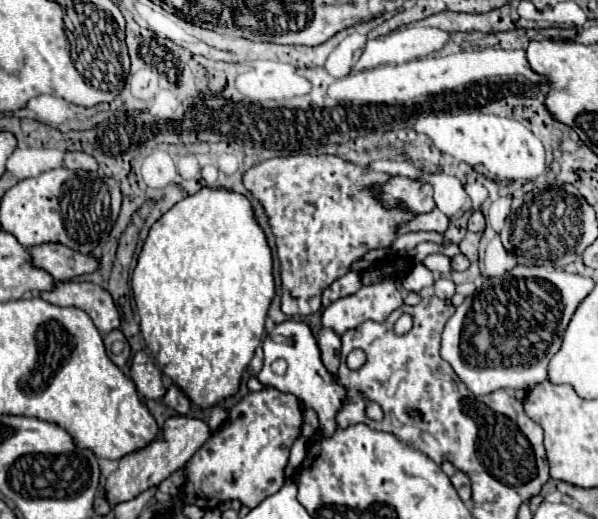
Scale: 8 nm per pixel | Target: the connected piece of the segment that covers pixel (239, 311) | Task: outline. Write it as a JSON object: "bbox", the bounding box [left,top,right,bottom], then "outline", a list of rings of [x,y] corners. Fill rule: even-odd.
{"bbox":[132,189,274,409],"outline":[[[202,189],[176,203],[150,229],[132,275],[132,289],[142,337],[156,365],[186,393],[192,407],[210,409],[236,395],[242,373],[262,339],[264,319],[274,297],[272,251],[254,221],[250,201],[226,189]]]}

